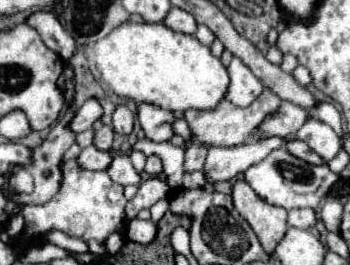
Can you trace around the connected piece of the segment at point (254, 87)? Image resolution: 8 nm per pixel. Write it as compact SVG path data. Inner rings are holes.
M233 57L233 61L227 67L229 73L229 87L225 97L237 105L237 107L247 107L251 105L251 101L255 101L255 97L259 97L263 83L253 75L253 71L237 57Z

